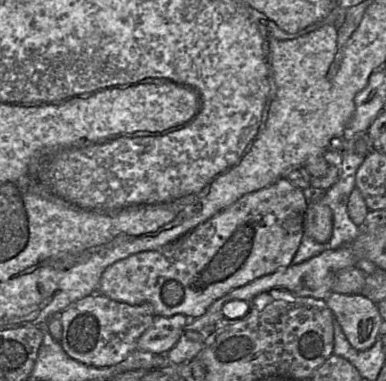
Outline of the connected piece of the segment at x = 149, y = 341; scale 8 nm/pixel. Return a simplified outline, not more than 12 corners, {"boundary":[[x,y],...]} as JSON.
{"boundary":[[155,316],[136,350],[166,354],[189,320]]}

